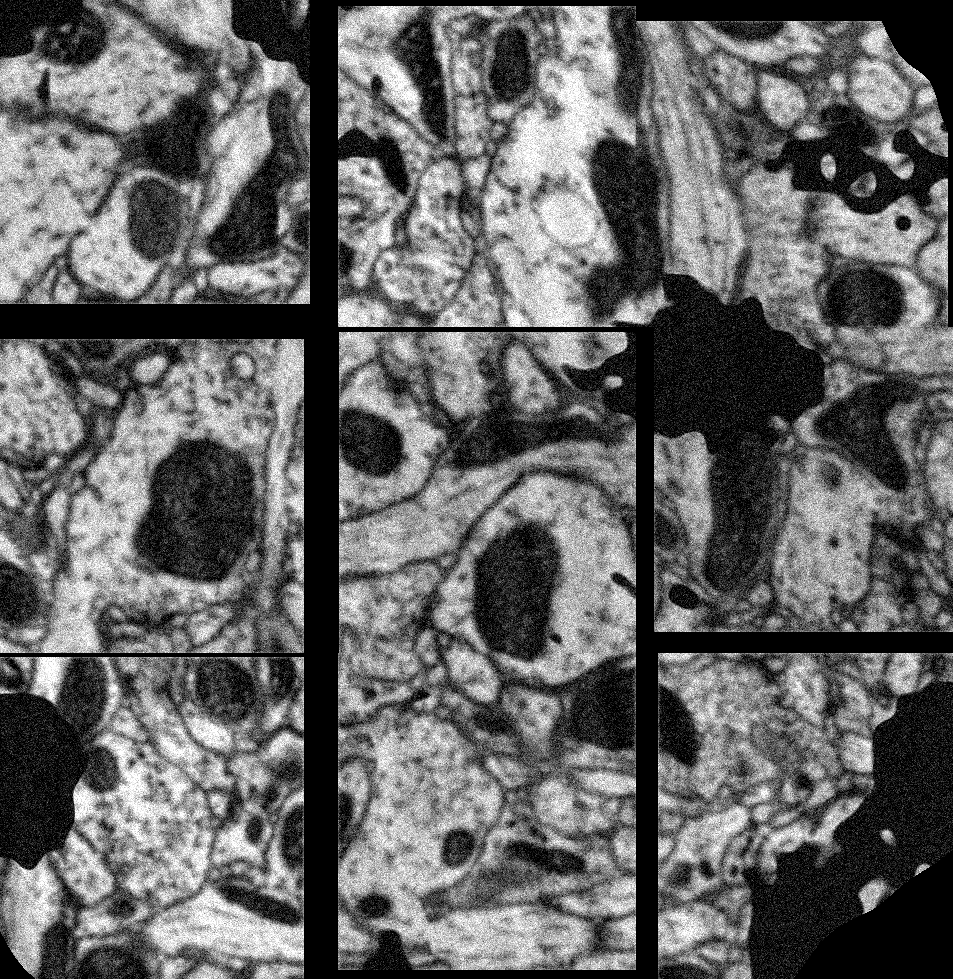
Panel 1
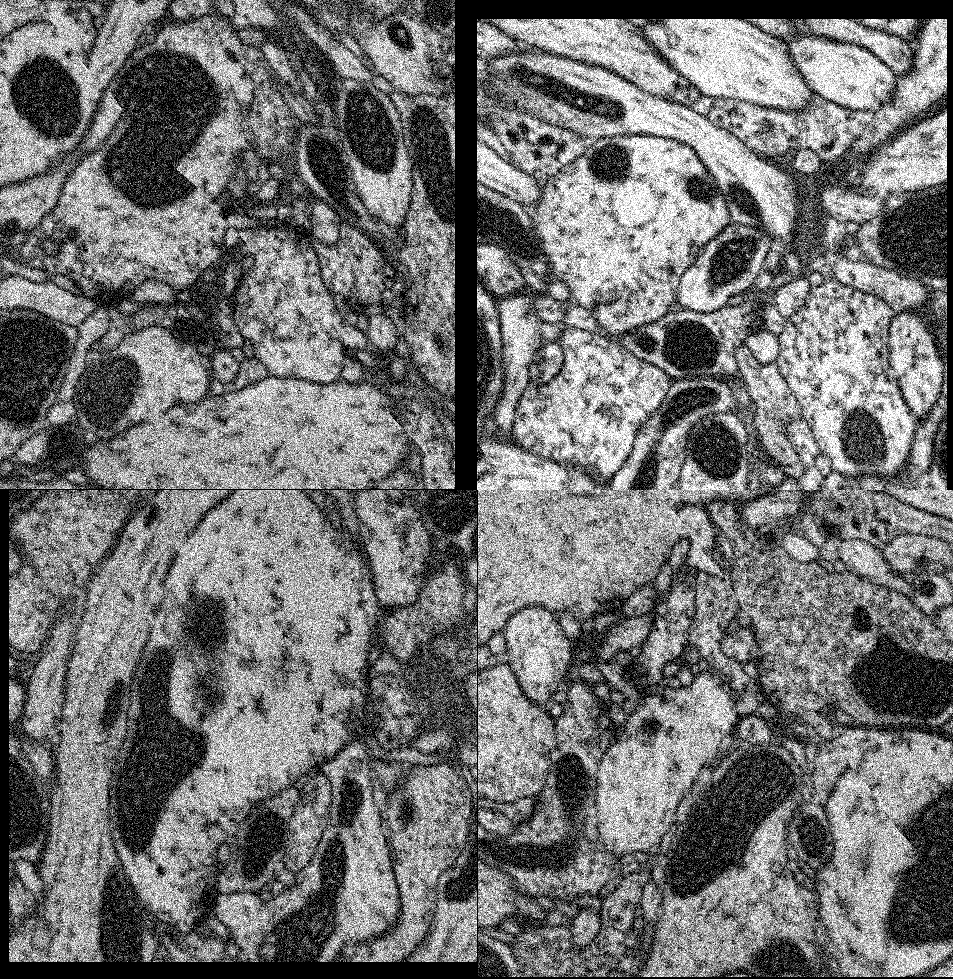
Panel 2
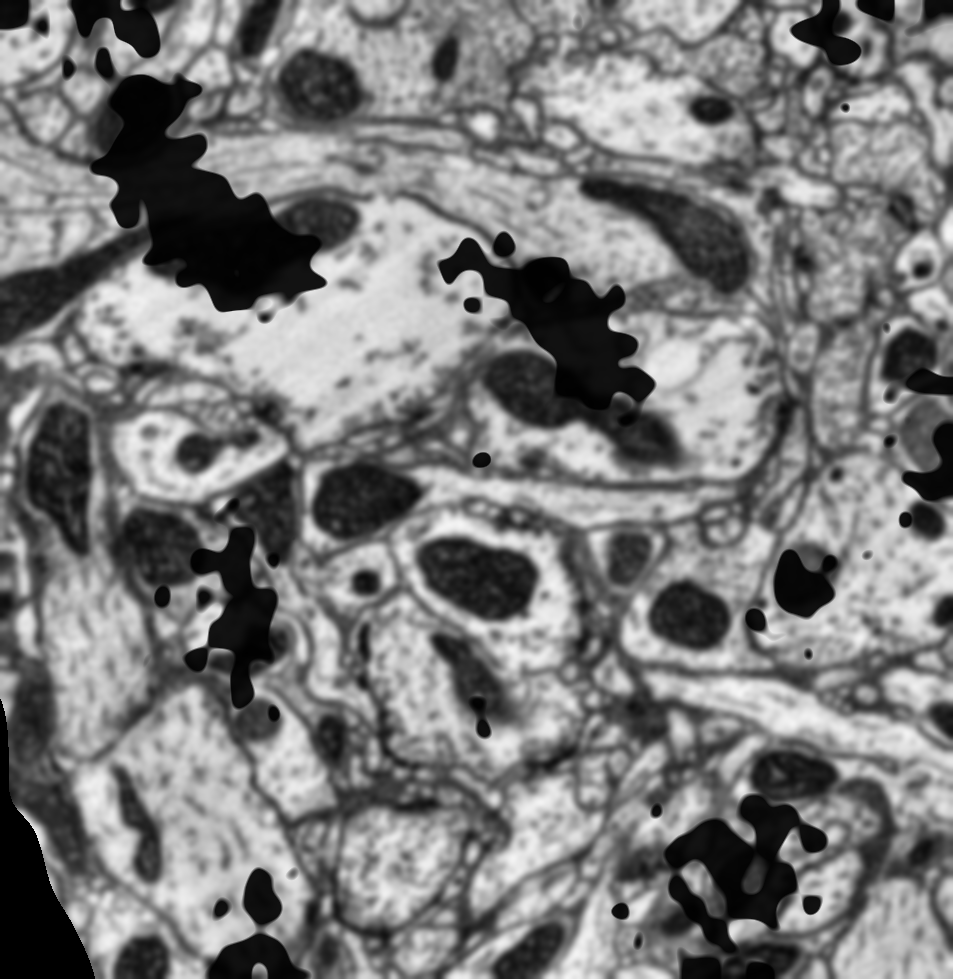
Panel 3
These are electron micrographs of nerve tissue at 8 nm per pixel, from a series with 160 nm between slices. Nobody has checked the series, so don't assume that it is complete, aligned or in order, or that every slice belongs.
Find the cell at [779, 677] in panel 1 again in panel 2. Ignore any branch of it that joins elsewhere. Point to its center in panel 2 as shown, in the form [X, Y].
[741, 646]

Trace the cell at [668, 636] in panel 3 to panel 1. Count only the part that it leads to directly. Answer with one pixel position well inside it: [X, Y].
[372, 649]

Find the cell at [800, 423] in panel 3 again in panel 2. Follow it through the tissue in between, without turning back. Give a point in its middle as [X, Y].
[497, 272]

